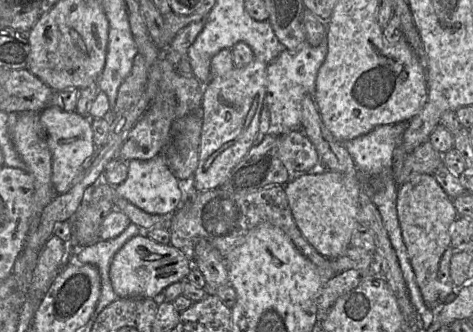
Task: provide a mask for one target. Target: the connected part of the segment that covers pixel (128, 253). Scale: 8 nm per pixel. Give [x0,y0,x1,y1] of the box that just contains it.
[110,232,193,298]

